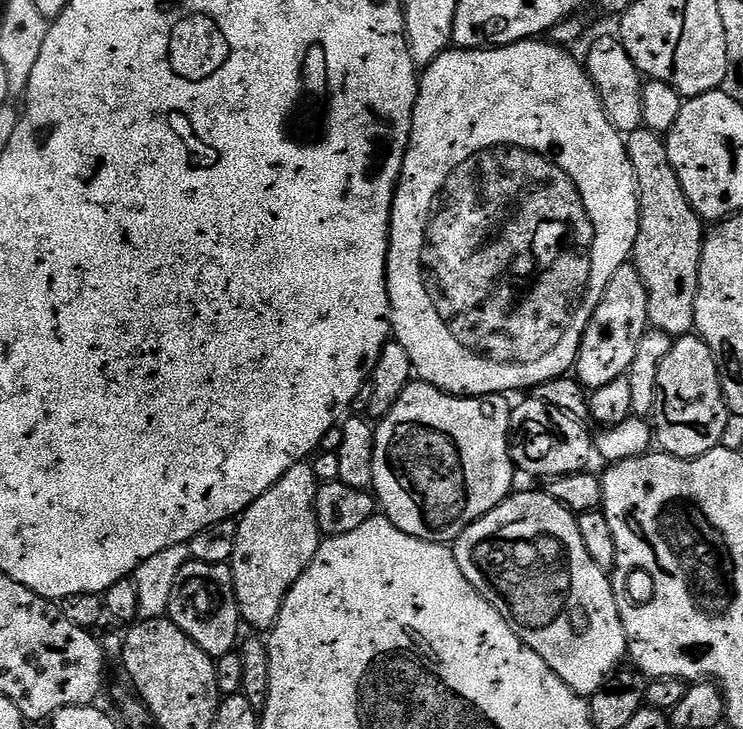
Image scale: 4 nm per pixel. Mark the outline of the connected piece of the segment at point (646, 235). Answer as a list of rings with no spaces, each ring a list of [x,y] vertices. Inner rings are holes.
[[[642,127],[627,133],[626,143],[640,195],[640,225],[631,259],[646,286],[648,323],[674,338],[687,336],[696,327],[700,252],[704,249],[706,228],[690,206],[674,166],[670,166],[668,146],[661,133]]]

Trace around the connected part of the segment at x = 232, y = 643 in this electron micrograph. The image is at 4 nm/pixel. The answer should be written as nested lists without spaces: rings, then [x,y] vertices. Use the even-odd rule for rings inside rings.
[[[189,559],[188,564],[178,570],[178,578],[174,578],[166,616],[208,656],[219,658],[233,651],[241,639],[242,621],[231,563],[211,564]]]

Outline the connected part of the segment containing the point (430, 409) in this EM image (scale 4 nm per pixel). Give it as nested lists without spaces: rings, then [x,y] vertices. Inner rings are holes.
[[[423,382],[410,383],[406,386],[406,390],[402,390],[402,398],[398,398],[398,402],[394,402],[394,406],[388,411],[387,416],[383,417],[375,425],[376,441],[374,442],[374,478],[372,479],[372,488],[383,515],[387,516],[390,523],[398,526],[398,530],[402,530],[414,538],[422,538],[435,544],[451,545],[475,520],[482,518],[490,510],[494,510],[510,495],[514,488],[512,479],[518,476],[518,472],[513,465],[510,451],[513,405],[511,403],[508,404],[508,400],[509,397],[504,394],[499,396],[481,396],[479,398],[474,396],[452,396],[449,392],[443,392],[432,384]]]

